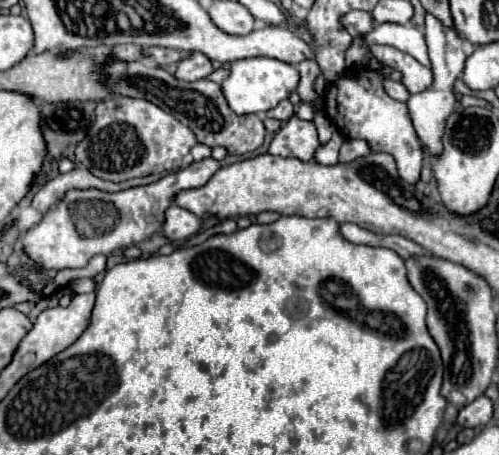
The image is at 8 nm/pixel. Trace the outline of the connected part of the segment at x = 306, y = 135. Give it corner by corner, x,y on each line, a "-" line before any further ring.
292,115
272,139
268,153
280,155
280,157
298,157
300,161
310,161
318,145
320,141
318,141
314,123
304,121
298,115

